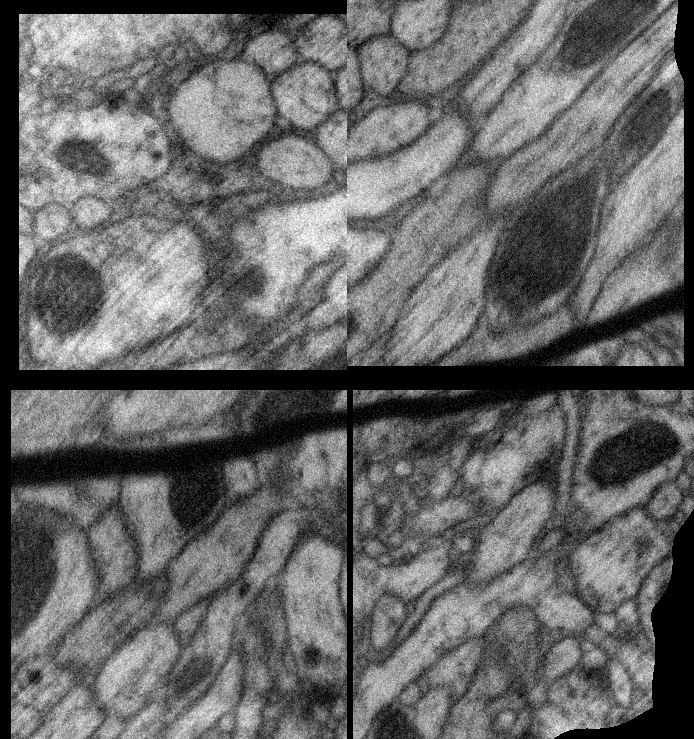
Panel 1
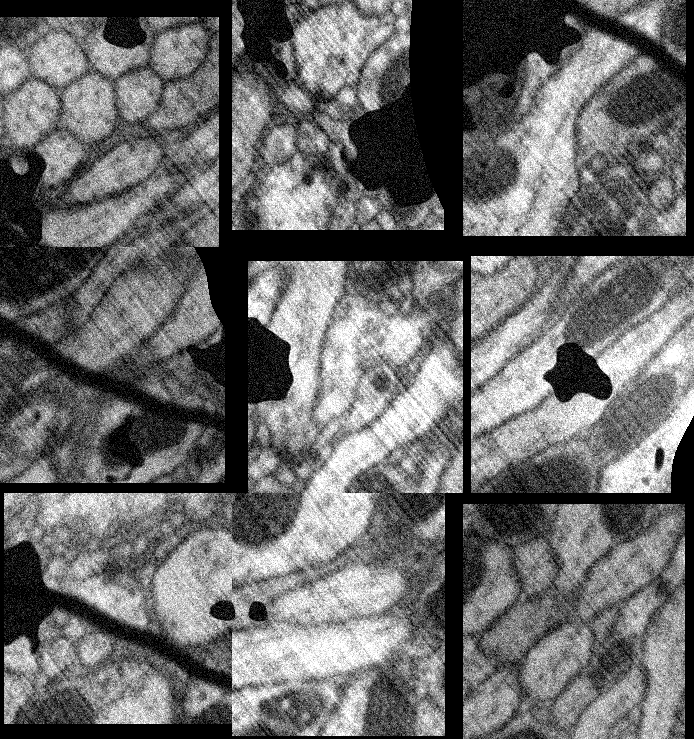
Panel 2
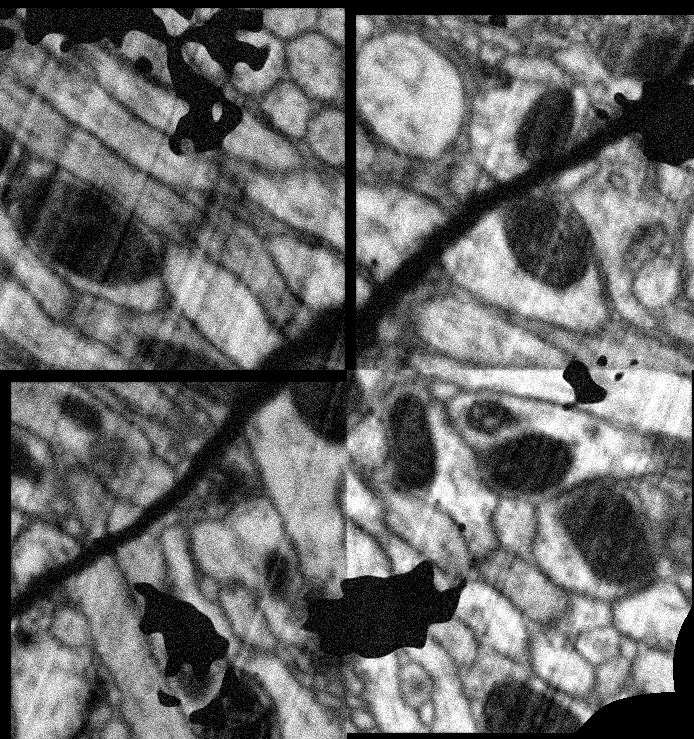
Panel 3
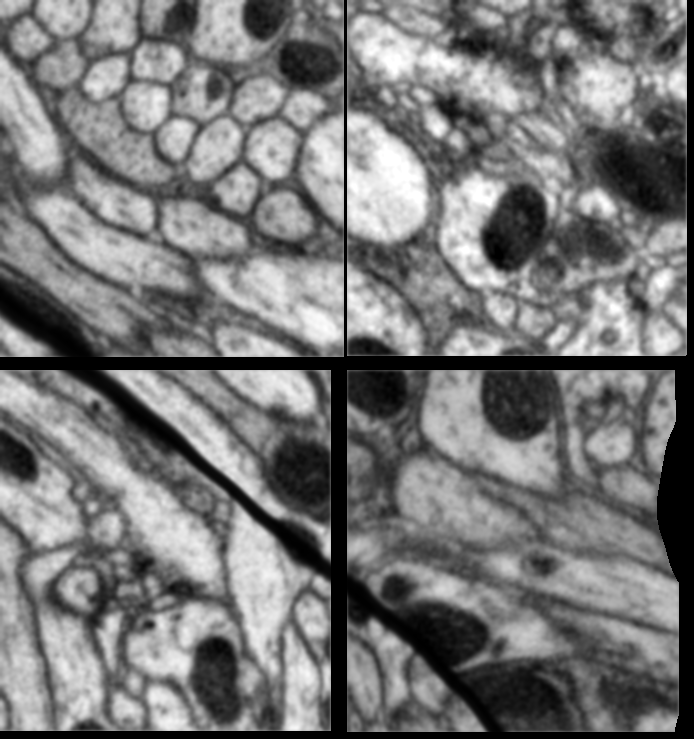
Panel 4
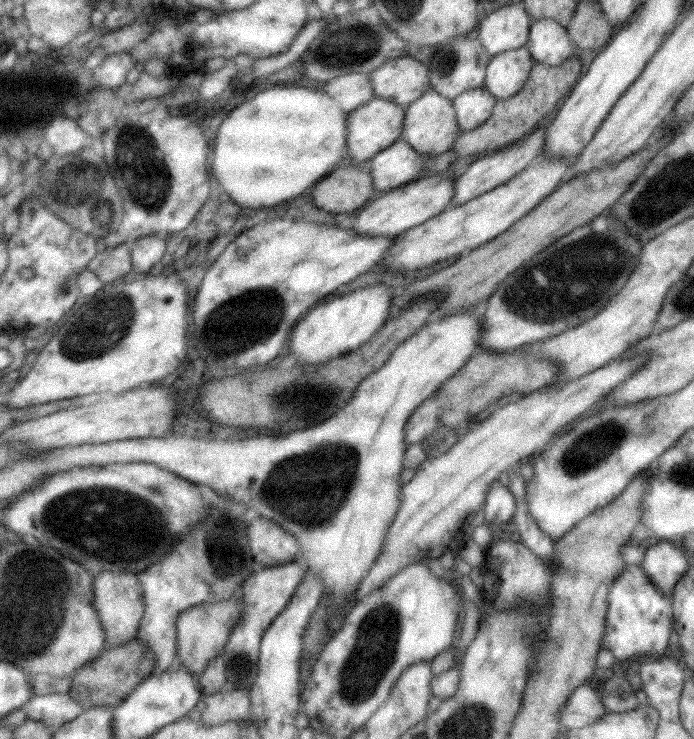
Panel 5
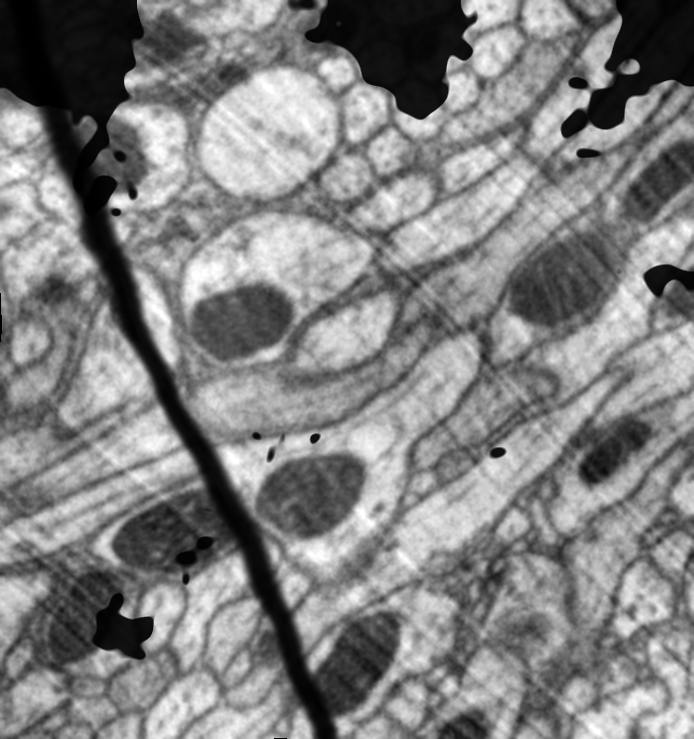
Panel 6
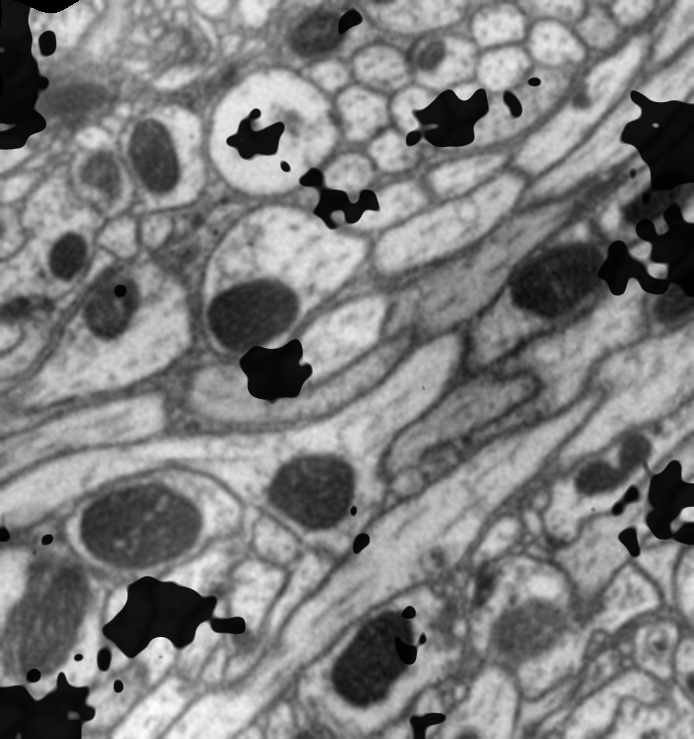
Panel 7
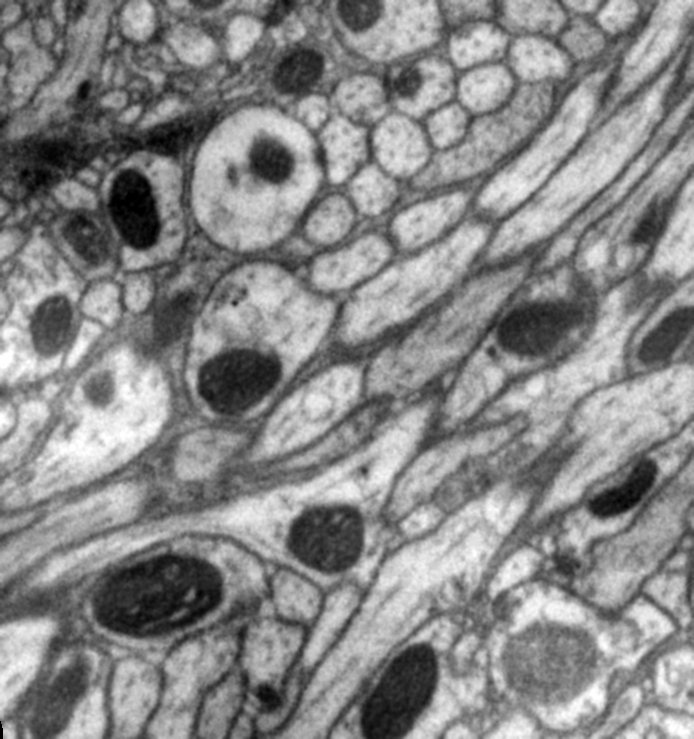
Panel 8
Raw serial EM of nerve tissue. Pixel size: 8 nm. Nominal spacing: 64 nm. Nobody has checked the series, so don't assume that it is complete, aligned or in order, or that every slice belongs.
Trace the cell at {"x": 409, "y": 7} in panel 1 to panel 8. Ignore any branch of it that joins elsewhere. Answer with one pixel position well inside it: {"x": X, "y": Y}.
{"x": 484, "y": 89}

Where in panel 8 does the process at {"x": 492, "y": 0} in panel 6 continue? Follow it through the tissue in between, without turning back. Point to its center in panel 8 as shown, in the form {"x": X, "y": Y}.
{"x": 473, "y": 44}

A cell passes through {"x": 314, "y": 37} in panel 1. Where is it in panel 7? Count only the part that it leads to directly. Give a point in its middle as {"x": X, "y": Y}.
{"x": 382, "y": 68}

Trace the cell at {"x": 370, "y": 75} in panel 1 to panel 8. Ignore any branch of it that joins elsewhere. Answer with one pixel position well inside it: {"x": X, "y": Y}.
{"x": 446, "y": 128}

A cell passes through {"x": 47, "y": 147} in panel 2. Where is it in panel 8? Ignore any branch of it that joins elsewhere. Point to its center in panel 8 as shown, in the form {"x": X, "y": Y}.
{"x": 374, "y": 192}

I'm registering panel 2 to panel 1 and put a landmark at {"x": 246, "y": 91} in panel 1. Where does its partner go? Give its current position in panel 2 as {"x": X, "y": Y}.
{"x": 227, "y": 566}

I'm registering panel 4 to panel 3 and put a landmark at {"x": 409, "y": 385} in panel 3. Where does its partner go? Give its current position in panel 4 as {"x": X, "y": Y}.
{"x": 354, "y": 557}

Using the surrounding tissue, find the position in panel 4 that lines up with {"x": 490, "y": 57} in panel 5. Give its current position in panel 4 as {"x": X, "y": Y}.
{"x": 165, "y": 86}

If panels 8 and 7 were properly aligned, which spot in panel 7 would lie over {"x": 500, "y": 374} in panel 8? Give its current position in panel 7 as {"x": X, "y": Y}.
{"x": 514, "y": 328}

